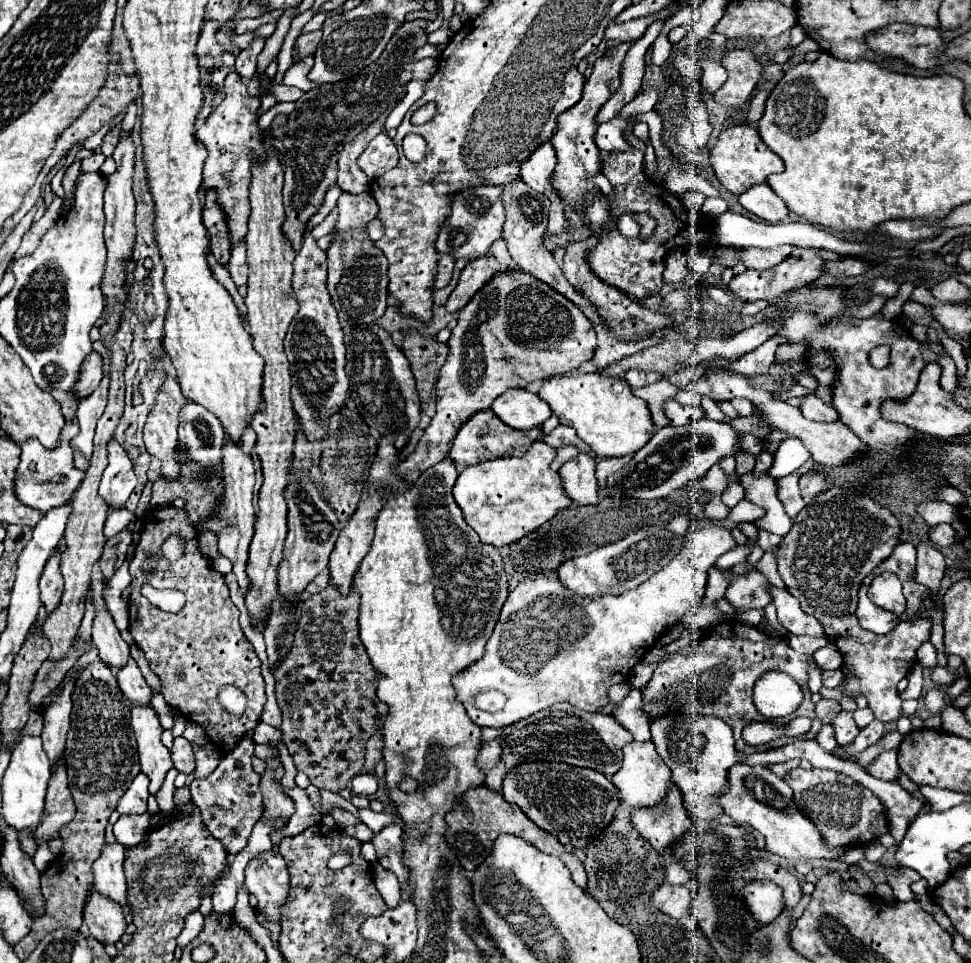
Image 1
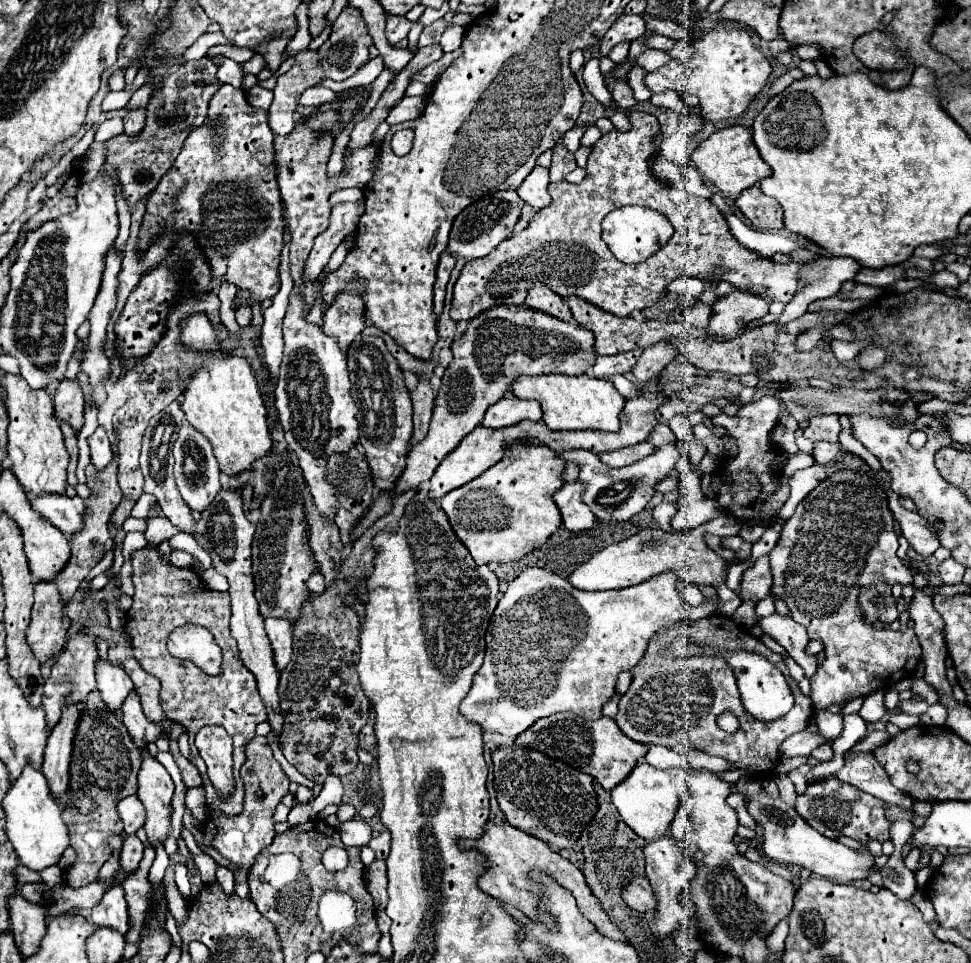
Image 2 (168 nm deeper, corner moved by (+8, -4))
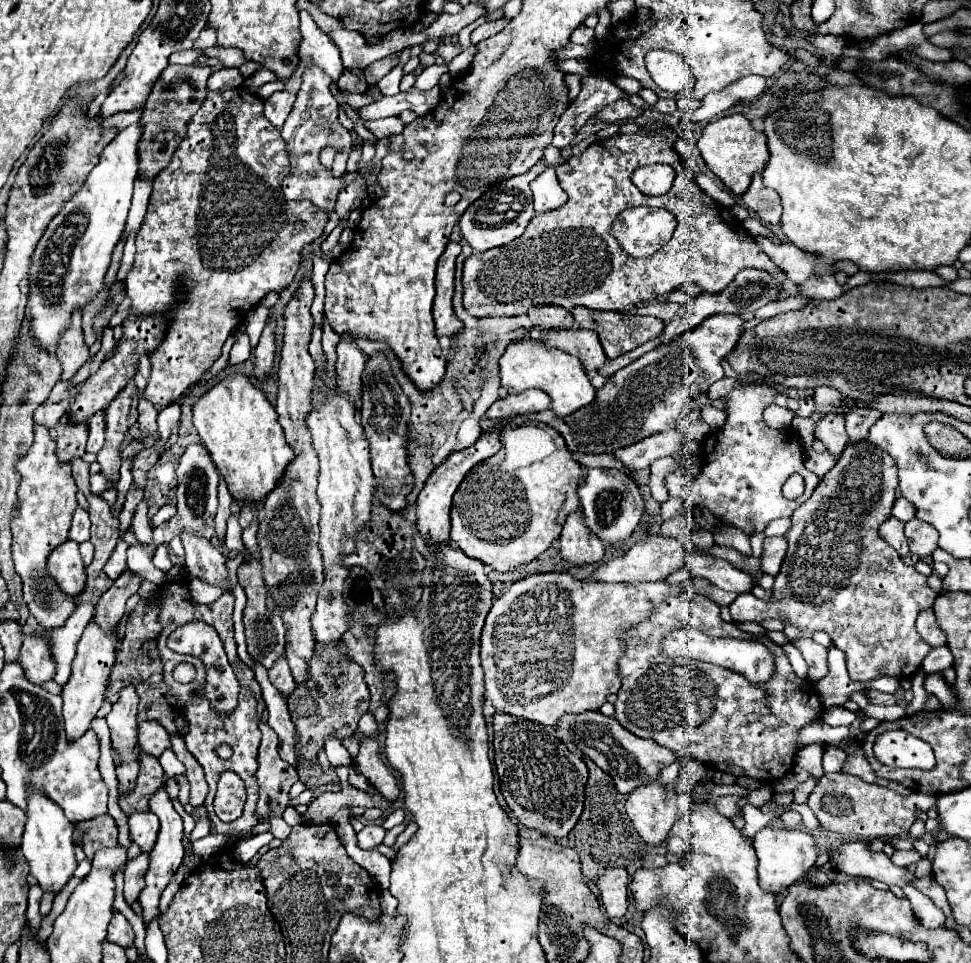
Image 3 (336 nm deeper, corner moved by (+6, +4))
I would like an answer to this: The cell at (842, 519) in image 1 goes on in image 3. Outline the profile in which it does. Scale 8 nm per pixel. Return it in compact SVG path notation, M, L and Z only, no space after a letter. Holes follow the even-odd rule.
M869 442L847 446L839 462L823 476L813 496L803 502L791 516L791 530L785 534L789 544L773 584L773 598L765 604L752 592L739 594L729 606L735 622L761 622L765 618L787 618L799 630L811 634L825 630L833 644L847 656L851 680L871 680L879 676L909 676L915 674L929 654L929 644L915 630L915 618L921 610L931 608L937 592L927 586L927 578L913 566L907 566L893 546L879 538L877 528L891 516L897 490L897 468L887 452L881 452Z

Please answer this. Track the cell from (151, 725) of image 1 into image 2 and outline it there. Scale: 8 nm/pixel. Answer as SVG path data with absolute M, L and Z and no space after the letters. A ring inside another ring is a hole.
M141 750L141 754L143 754L143 766L139 772L137 798L147 808L145 832L151 848L155 848L157 844L165 844L171 832L169 816L175 784L167 774L167 770L155 758L151 758L147 750Z

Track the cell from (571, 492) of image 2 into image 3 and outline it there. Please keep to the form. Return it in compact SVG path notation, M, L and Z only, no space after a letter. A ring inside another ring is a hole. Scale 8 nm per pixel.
M581 510L567 516L563 532L561 532L561 544L559 544L561 556L569 560L571 564L595 564L603 558L603 542L587 528L585 516Z

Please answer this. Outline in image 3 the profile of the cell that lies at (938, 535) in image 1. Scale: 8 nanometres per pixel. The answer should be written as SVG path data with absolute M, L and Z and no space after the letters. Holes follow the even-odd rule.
M913 518L905 524L905 536L909 540L909 550L919 558L931 556L937 548L937 530L919 518Z

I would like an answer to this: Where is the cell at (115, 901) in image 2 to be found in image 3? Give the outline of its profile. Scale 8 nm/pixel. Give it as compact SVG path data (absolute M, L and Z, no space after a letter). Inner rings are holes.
M115 910L113 912L113 918L111 918L111 922L109 922L109 936L107 936L107 940L113 940L113 942L117 942L119 946L129 946L131 942L133 942L133 928L131 928L131 924L127 922L127 918L119 912L119 910Z

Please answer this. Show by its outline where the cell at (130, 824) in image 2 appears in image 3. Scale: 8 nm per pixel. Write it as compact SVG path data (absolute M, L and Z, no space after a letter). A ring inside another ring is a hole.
M133 812L129 816L129 832L131 840L139 844L139 848L145 848L149 852L153 848L153 840L157 838L159 820L153 812Z

